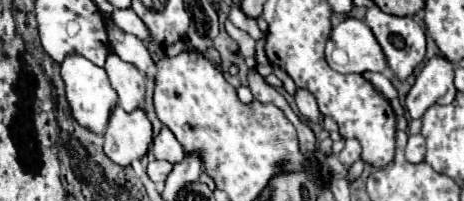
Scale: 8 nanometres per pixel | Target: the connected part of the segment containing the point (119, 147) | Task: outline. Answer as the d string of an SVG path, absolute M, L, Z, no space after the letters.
M119 104L113 106L109 124L105 130L105 154L121 164L129 166L147 154L151 142L151 122L141 108L125 112Z

